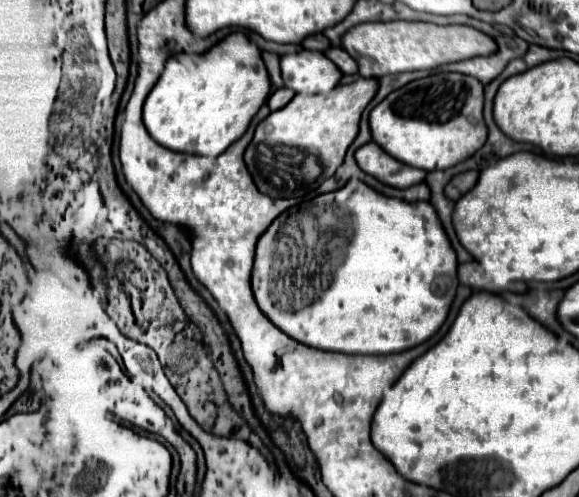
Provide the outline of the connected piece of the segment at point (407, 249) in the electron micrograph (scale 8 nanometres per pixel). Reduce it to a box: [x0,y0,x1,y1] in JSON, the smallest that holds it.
[252,179,458,355]

